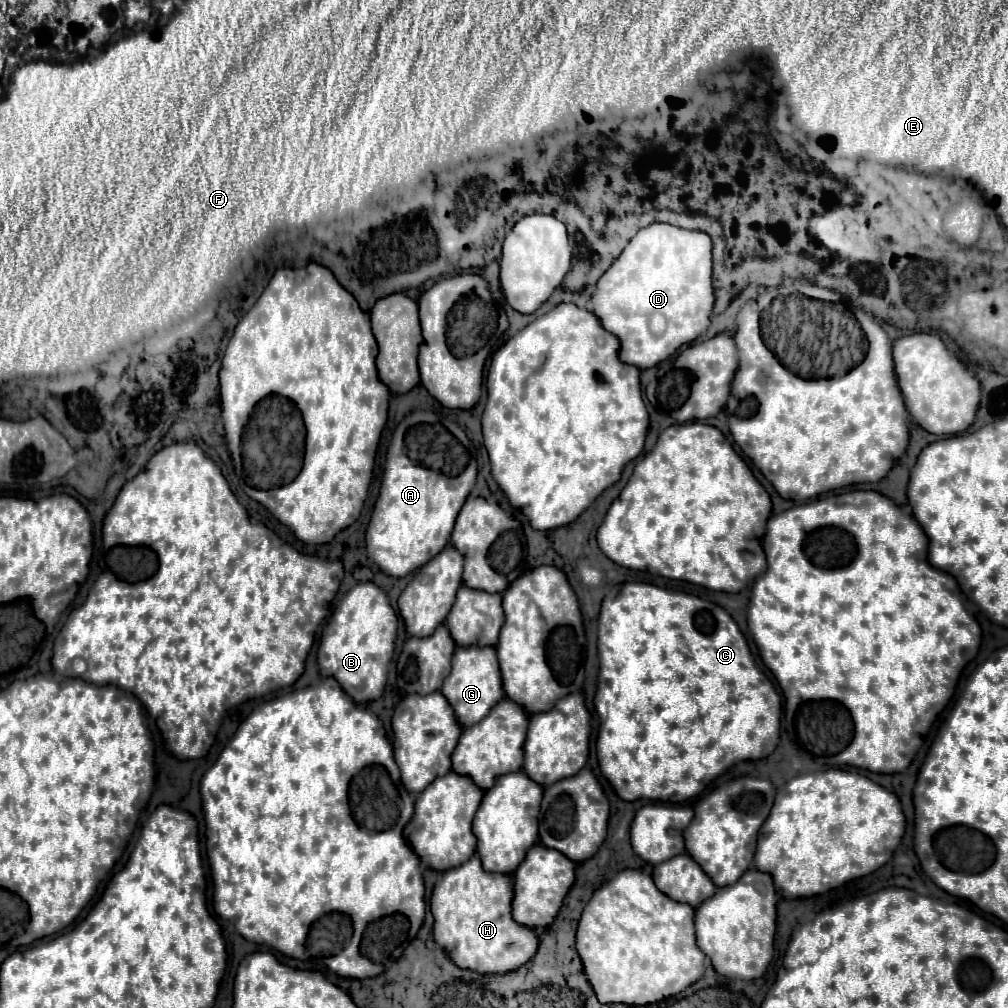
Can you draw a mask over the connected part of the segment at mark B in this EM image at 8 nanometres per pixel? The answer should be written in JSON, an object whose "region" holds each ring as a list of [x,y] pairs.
{"region":[[[372,582],[354,586],[336,606],[322,630],[318,648],[318,668],[322,676],[334,676],[356,704],[368,704],[382,696],[388,662],[394,654],[398,618],[386,594]]]}

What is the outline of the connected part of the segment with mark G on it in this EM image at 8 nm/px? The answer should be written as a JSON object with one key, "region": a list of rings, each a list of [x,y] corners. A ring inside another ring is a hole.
{"region":[[[492,646],[456,648],[452,670],[446,676],[440,692],[446,696],[446,700],[454,708],[454,716],[462,728],[468,728],[470,724],[476,724],[478,720],[482,720],[482,716],[486,716],[486,712],[490,712],[490,708],[494,708],[494,704],[498,704],[498,700],[504,698],[496,650]]]}

